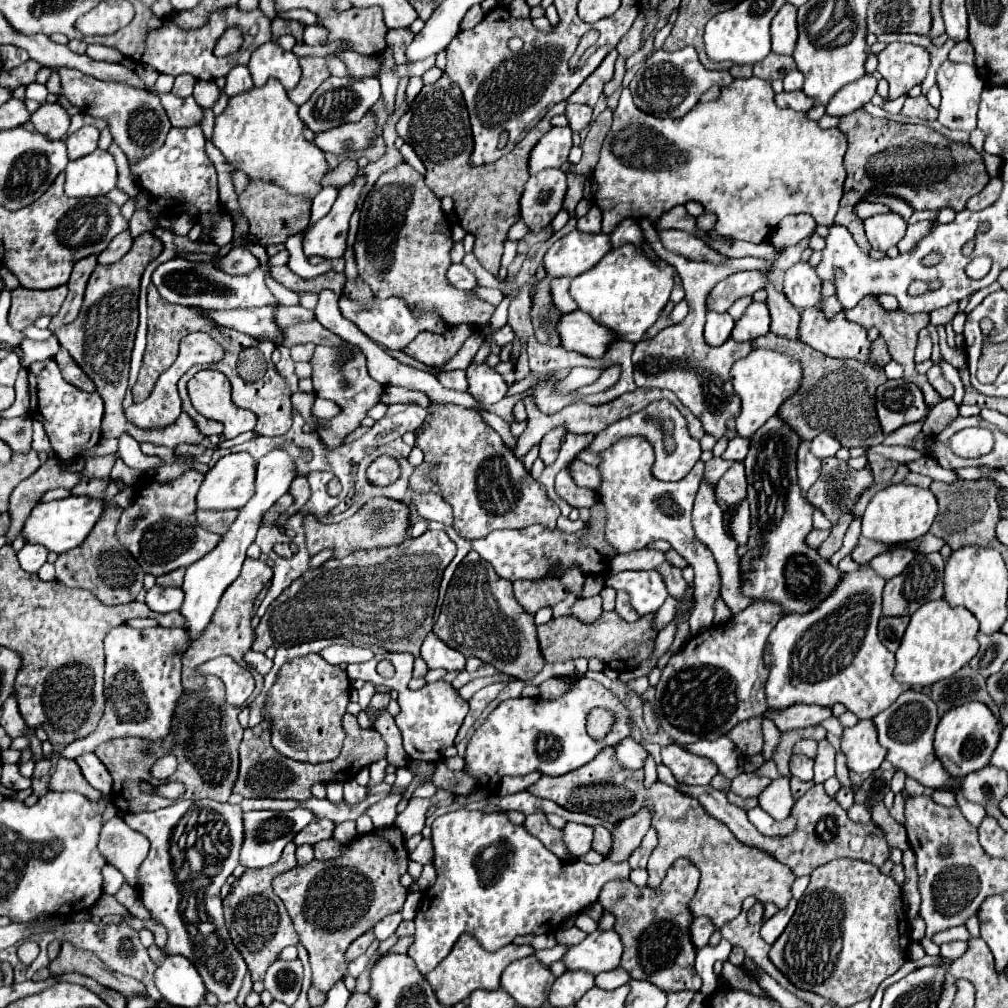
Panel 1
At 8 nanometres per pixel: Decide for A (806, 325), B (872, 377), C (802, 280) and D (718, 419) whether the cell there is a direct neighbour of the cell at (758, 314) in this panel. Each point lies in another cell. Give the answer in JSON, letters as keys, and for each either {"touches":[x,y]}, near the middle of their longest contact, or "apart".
{"A":"apart","B":{"touches":[761,336]},"C":"apart","D":{"touches":[742,342]}}

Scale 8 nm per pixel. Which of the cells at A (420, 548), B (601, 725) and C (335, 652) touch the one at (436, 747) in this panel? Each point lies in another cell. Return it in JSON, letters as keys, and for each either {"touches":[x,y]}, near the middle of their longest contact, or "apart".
{"A":{"touches":[402,651]},"B":"apart","C":{"touches":[362,662]}}

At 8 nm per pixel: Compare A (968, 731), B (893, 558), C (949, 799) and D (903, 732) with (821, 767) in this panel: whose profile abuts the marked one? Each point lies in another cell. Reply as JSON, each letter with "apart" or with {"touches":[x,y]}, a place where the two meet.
{"A":"apart","B":"apart","C":"apart","D":"apart"}

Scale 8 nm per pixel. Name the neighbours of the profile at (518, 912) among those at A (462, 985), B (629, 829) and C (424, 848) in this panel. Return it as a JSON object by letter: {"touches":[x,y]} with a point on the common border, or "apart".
{"A":{"touches":[478,944]},"B":{"touches":[614,861]},"C":{"touches":[433,850]}}

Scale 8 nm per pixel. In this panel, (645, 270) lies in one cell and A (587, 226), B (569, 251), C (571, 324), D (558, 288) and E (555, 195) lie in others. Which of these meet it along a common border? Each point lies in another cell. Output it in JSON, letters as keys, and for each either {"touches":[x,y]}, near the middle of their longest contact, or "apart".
{"A":"apart","B":{"touches":[593,266]},"C":{"touches":[597,322]},"D":{"touches":[571,296]},"E":"apart"}

